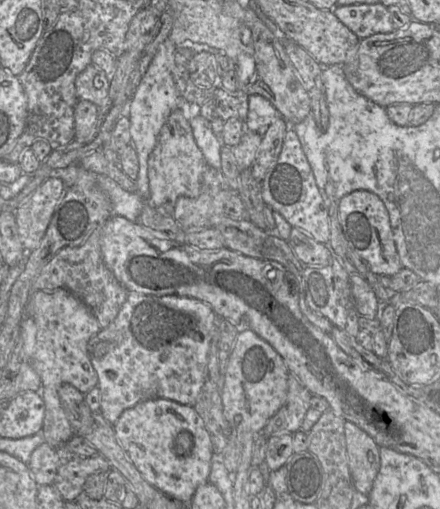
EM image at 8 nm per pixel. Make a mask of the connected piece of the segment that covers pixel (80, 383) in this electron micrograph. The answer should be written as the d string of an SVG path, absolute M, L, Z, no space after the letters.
M65 288L33 291L25 307L25 317L31 317L36 326L36 341L30 363L41 379L40 394L45 404L42 436L46 443L58 448L73 436L58 388L67 383L86 394L97 387L98 376L90 361L88 342L102 328L92 311Z

